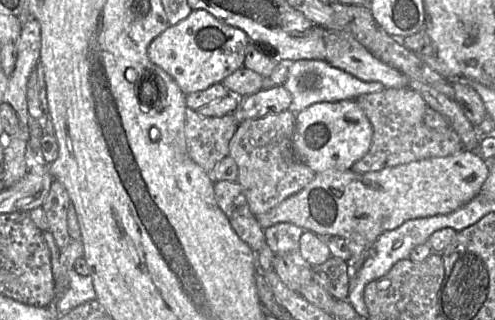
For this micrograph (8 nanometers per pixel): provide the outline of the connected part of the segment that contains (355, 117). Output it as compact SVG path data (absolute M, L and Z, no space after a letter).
M354 99L316 103L296 114L293 147L297 157L315 173L328 169L348 170L367 154L373 138L372 124Z

